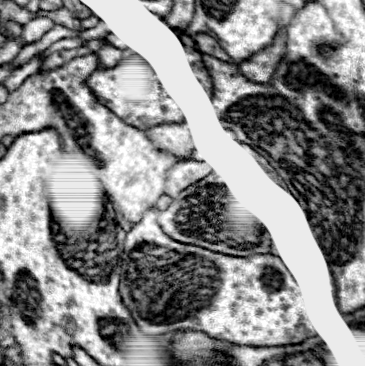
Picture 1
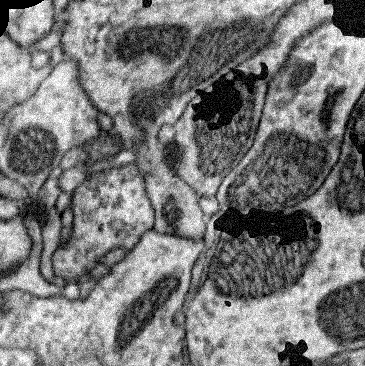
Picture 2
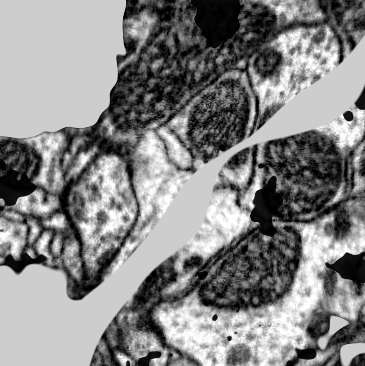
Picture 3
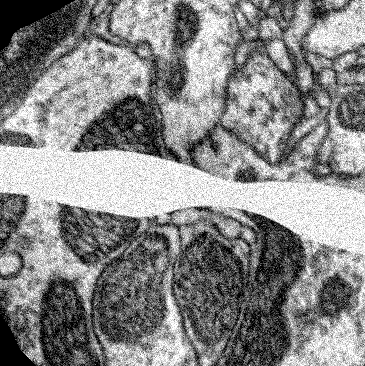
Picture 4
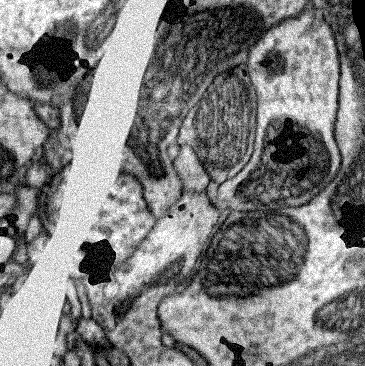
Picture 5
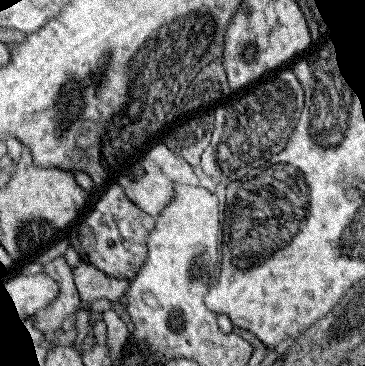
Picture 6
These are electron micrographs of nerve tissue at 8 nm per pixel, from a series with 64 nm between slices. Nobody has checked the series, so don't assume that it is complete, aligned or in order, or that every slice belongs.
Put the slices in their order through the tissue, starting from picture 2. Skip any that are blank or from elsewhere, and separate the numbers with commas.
2, 4, 6, 5, 1, 3

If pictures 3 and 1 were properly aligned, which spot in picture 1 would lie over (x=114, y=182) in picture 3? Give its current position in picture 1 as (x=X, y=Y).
(x=164, y=110)

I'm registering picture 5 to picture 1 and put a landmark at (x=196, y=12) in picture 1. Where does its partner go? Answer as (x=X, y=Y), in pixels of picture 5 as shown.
(x=16, y=191)

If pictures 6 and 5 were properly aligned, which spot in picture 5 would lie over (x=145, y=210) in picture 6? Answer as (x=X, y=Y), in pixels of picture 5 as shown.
(x=155, y=213)

